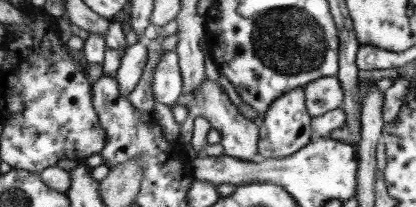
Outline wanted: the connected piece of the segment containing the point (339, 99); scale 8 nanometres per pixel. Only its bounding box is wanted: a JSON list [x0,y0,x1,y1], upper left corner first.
[304,76,346,118]

